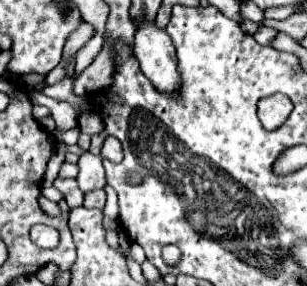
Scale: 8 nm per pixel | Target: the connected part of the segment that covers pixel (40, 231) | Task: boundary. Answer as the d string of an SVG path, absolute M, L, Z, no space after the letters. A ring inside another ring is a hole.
M33 226L31 228L31 240L37 246L55 248L59 244L59 232L55 228L49 228L49 226Z

